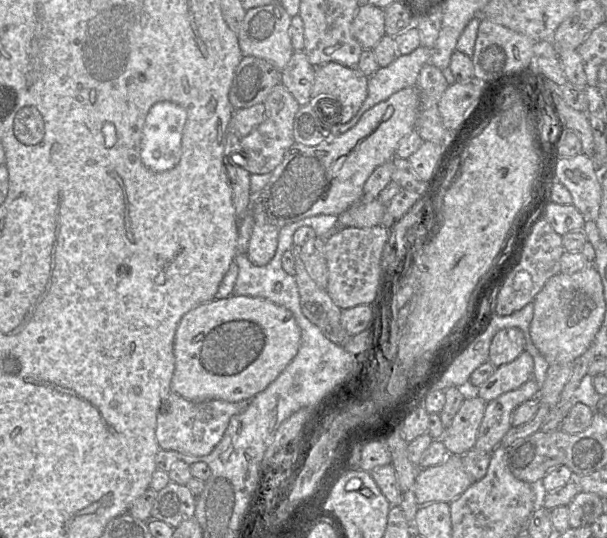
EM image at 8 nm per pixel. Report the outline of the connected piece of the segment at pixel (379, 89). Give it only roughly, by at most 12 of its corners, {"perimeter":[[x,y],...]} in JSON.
{"perimeter":[[431,48],[398,54],[368,76],[368,94],[356,115],[326,129],[348,131],[374,105],[415,86]]}

